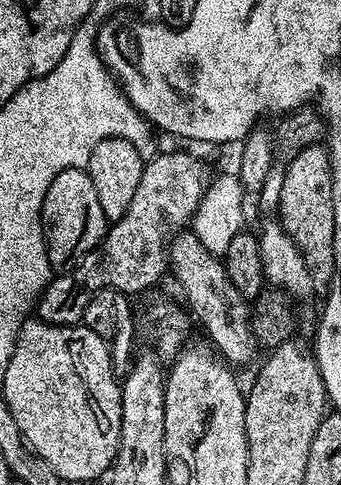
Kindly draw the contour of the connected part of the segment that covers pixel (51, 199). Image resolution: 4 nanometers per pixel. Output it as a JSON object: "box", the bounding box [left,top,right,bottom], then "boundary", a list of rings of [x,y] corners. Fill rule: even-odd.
{"box":[43,168,108,267],"boundary":[[[65,168],[65,172],[49,184],[43,205],[43,235],[52,267],[70,267],[80,256],[95,249],[107,235],[108,229],[105,212],[101,212],[101,200],[97,200],[97,188],[93,188],[93,180],[86,169]]]}

